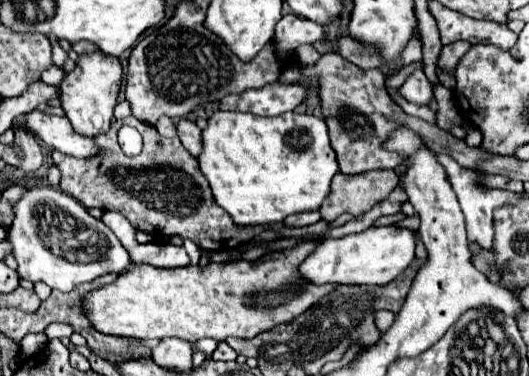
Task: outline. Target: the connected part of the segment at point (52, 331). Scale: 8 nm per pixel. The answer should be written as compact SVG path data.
M52 323L44 331L49 340L54 338L69 338L73 333L73 329L69 324Z

